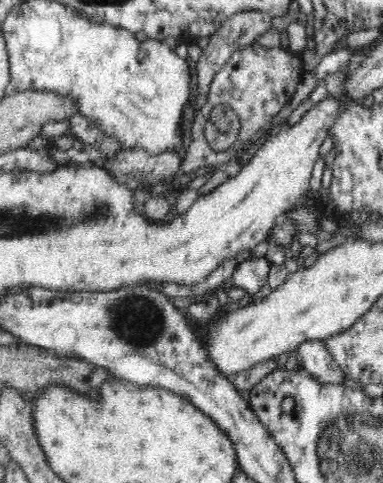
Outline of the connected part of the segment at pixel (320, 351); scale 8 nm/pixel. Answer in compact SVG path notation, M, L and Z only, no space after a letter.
M311 340L309 343L302 343L297 351L302 356L301 364L316 381L324 384L344 384L347 379L345 371L329 355L325 342Z

